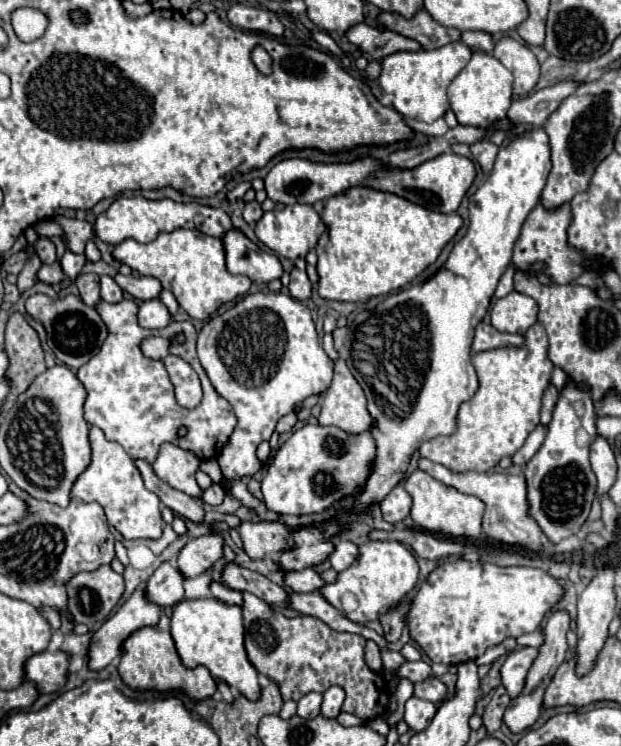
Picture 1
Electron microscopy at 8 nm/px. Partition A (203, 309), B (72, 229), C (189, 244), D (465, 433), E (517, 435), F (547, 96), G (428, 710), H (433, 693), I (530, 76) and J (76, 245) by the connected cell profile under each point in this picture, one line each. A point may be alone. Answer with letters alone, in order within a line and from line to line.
A C
B J
D E
F
G
H
I

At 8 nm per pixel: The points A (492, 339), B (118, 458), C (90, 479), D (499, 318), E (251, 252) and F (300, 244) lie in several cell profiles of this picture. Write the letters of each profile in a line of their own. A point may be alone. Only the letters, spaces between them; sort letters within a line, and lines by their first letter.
A
B C
D
E
F

